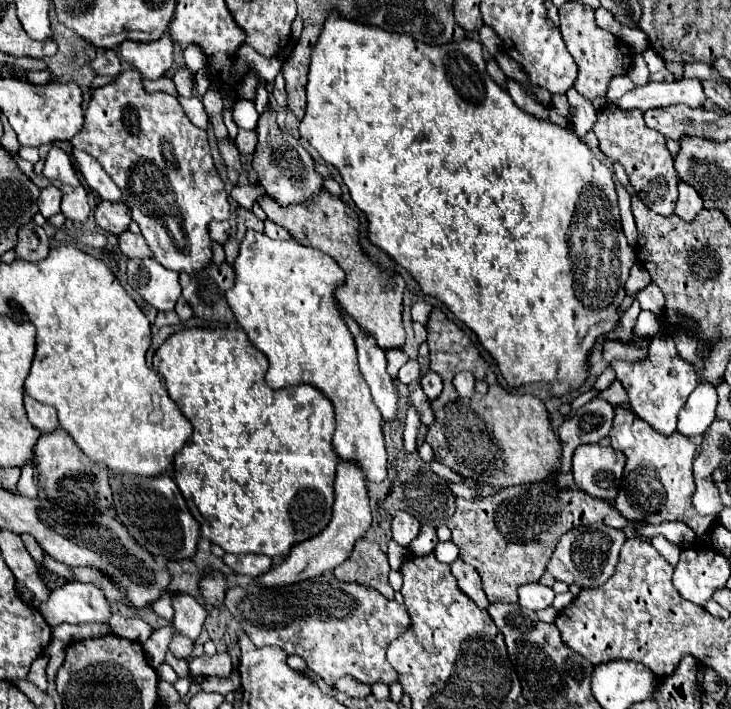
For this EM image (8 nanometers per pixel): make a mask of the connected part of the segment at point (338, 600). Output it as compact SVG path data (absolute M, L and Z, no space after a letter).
M323 574L313 580L297 582L283 588L257 588L255 584L241 588L227 588L225 590L225 606L251 638L255 646L279 646L287 654L299 654L305 664L327 684L335 684L343 674L351 674L355 680L363 684L385 682L391 684L397 680L397 672L385 658L387 646L399 638L409 626L407 608L395 600L383 598L377 590L365 588L361 584L341 582L333 574Z

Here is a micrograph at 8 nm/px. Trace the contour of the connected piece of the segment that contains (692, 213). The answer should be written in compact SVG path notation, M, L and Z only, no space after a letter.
M679 182L679 198L675 214L683 220L693 220L701 210L703 210L703 200L697 194L697 190L691 184Z

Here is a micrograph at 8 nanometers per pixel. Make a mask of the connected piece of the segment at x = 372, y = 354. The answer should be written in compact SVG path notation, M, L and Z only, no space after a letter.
M339 308L339 312L341 312L341 318L345 320L349 332L355 338L361 374L363 374L367 386L371 388L371 396L373 396L375 406L379 408L383 420L393 420L397 414L399 394L397 394L393 380L385 372L385 366L387 366L385 352L377 346L373 336L369 336L369 332L365 332L353 318L349 318L349 314L343 308Z

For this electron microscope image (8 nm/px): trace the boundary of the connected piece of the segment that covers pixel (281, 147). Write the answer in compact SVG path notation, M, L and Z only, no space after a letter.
M271 106L265 108L255 132L257 132L257 148L253 154L253 168L257 170L259 182L265 188L265 192L269 192L279 204L285 204L285 206L297 204L321 192L323 178L315 172L313 158L309 156L309 152L305 152L305 148L293 134L283 132L277 126L275 112L271 110Z

